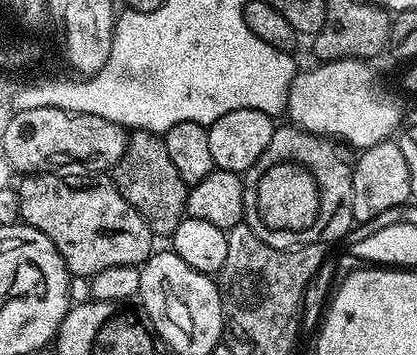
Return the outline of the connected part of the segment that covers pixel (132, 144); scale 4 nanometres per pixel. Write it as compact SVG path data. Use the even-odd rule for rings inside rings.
M132 131L127 137L127 145L121 158L115 163L113 179L117 190L141 214L141 218L151 227L156 237L169 238L185 218L189 185L177 174L165 150L162 135L153 132Z

